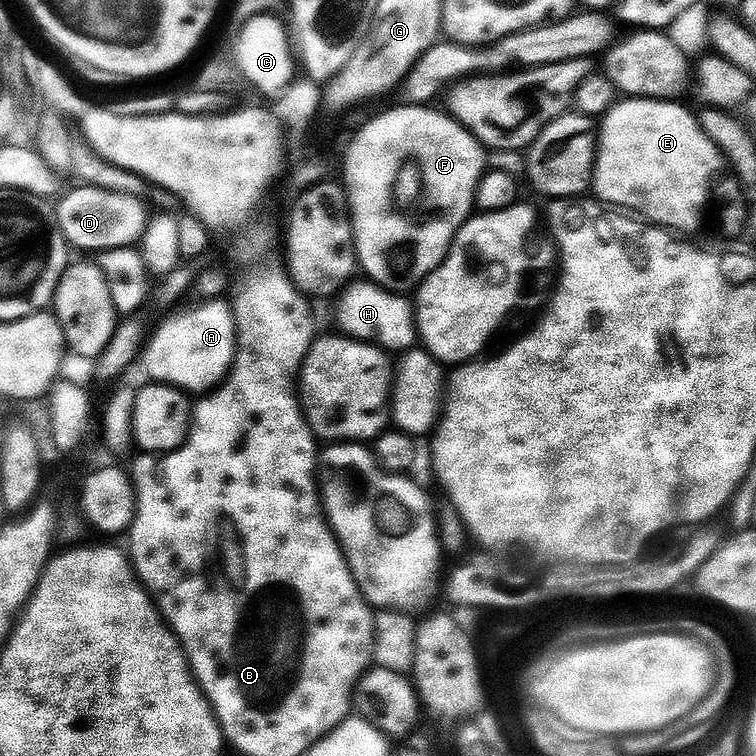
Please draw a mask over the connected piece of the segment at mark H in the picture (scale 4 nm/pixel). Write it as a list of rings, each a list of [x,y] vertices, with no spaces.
[[[352,282],[339,297],[340,306],[336,310],[336,324],[341,333],[353,340],[364,340],[383,348],[389,354],[403,354],[415,349],[418,344],[416,331],[416,306],[407,295],[390,292],[379,284]]]

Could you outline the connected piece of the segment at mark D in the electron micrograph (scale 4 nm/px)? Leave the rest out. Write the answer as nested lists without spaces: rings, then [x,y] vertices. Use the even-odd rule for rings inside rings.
[[[78,186],[74,192],[59,197],[60,205],[54,215],[55,227],[64,235],[64,241],[80,252],[99,254],[131,248],[139,245],[148,229],[150,213],[141,197],[127,196],[126,193],[114,193],[106,189]]]

